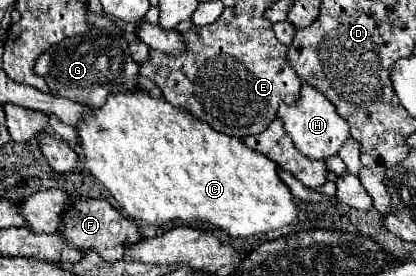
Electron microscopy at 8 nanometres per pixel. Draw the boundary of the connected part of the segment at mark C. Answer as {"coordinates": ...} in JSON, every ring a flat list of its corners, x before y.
{"coordinates":[[144,89,110,95,104,107,92,109,92,115,88,113,80,119,76,131,86,171,112,193,132,219,150,225,164,225,174,219,182,219,184,223,204,221,224,229,230,237,250,237,298,221,292,193,278,179,272,159,246,147,240,139,214,131,186,109,172,107,166,99,152,97]]}

